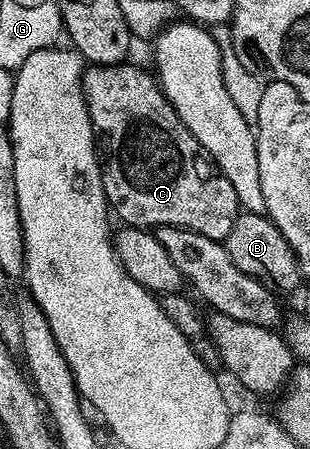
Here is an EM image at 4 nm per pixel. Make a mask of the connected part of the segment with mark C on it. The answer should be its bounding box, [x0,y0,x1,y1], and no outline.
[81,61,239,240]

